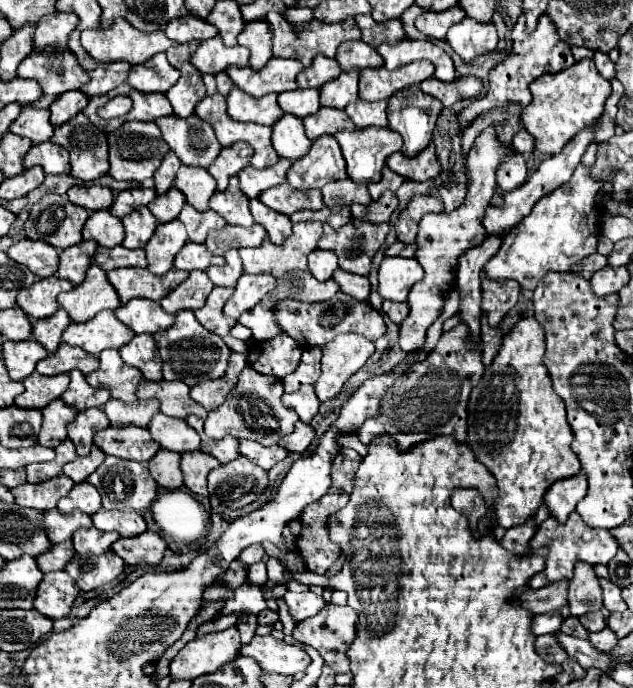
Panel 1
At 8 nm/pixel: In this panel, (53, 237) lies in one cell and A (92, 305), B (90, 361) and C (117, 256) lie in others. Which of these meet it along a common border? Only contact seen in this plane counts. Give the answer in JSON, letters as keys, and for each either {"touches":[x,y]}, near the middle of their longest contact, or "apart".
{"A":"apart","B":"apart","C":"apart"}

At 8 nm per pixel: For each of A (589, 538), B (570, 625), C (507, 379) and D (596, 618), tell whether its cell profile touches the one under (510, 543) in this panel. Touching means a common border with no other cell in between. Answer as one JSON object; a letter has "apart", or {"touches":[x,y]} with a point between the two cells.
{"A":{"touches":[531,539]},"B":"apart","C":{"touches":[518,524]},"D":"apart"}

